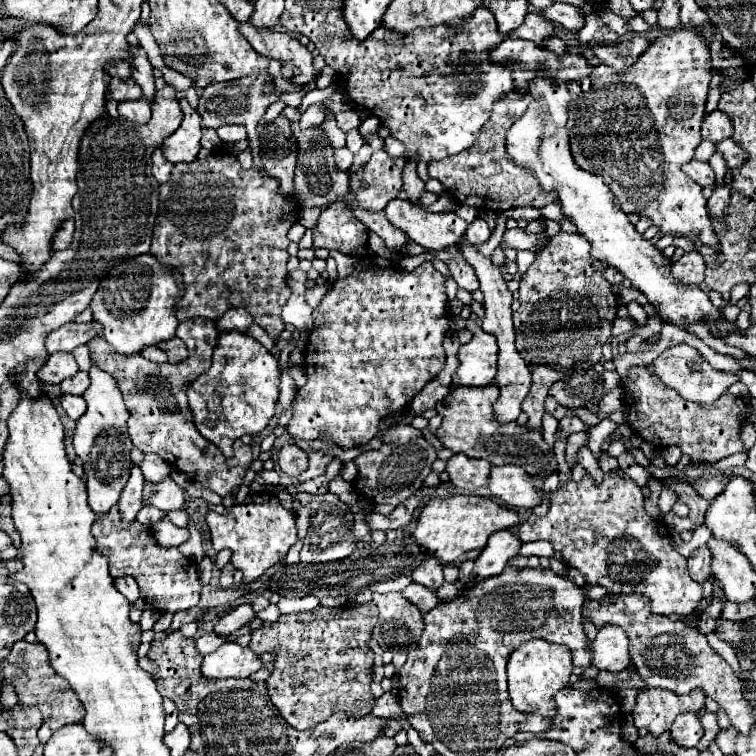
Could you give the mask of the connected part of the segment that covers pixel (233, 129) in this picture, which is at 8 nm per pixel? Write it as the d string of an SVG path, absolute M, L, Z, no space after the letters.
M223 125L223 127L219 127L217 135L219 135L219 139L223 143L229 143L229 145L233 145L233 143L237 143L237 141L247 137L243 125Z

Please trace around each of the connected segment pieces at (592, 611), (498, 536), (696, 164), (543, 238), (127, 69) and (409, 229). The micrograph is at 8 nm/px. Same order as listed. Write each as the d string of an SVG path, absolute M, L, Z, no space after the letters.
M635 593L605 595L599 601L587 601L583 605L583 615L591 619L595 627L613 623L629 635L631 659L637 665L637 673L645 681L647 689L659 687L659 689L667 689L677 695L683 695L683 693L689 693L691 689L701 687L707 693L707 697L715 699L719 707L729 715L731 725L739 733L743 735L751 733L755 725L755 717L751 713L749 701L745 701L741 693L743 683L737 679L729 663L719 653L713 651L705 635L701 635L695 627L689 627L681 621L673 621L663 615L649 613L647 597L639 597Z
M503 529L503 531L495 531L483 553L475 559L475 567L473 567L473 577L479 581L483 577L493 577L499 575L507 561L519 553L523 541L511 531L511 529Z
M693 159L693 161L685 163L681 169L685 175L689 175L701 187L713 187L715 185L715 175L713 175L713 169L709 163L701 163L701 161Z
M507 229L503 233L503 239L501 239L501 249L533 249L533 251L539 251L541 245L545 245L549 241L549 237L545 233L539 233L539 235L527 235L523 229Z
M121 61L119 65L111 65L111 69L107 69L107 73L111 75L111 77L121 77L121 79L127 79L127 77L131 77L131 63L129 61Z
M391 199L385 207L385 215L395 227L403 229L411 241L429 249L443 249L457 243L467 229L467 221L455 211L431 213L409 199Z

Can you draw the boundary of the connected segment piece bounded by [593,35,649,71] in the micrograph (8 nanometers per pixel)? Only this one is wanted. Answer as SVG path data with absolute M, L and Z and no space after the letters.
M637 35L635 39L619 41L613 45L595 45L593 53L601 63L609 65L615 71L623 71L625 67L629 67L637 61L639 53L643 53L643 49L647 49L647 45L649 45L649 39Z

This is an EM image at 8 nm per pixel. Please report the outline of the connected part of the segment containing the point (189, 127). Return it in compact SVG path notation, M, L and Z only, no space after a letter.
M179 99L179 105L183 111L183 123L173 135L169 135L163 141L161 151L173 163L179 161L189 163L197 157L201 149L201 121L199 121L199 113L185 99Z

